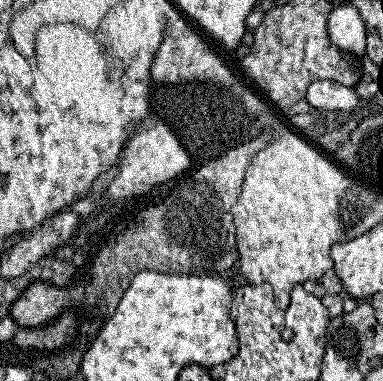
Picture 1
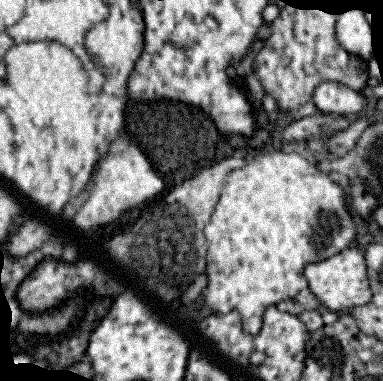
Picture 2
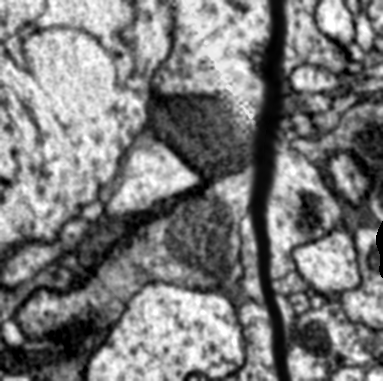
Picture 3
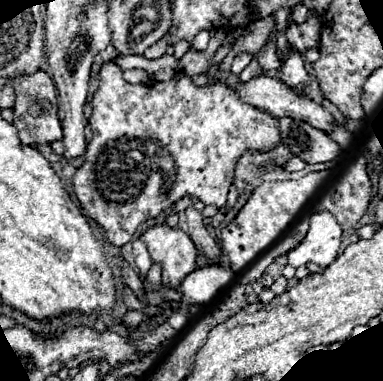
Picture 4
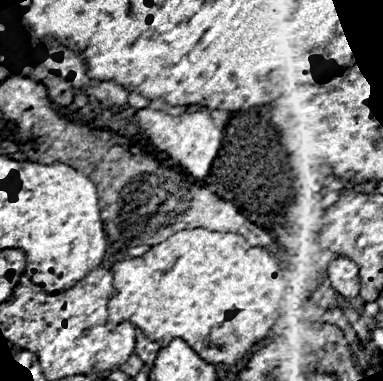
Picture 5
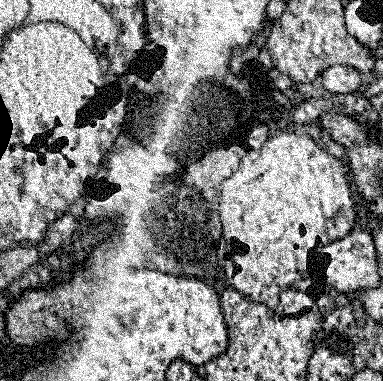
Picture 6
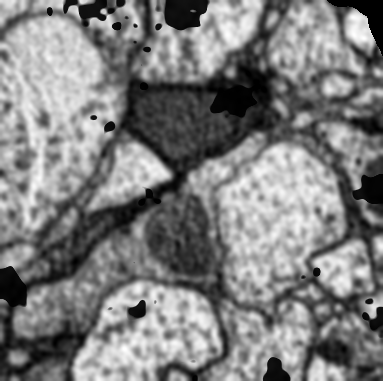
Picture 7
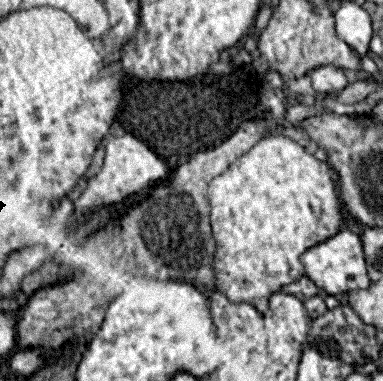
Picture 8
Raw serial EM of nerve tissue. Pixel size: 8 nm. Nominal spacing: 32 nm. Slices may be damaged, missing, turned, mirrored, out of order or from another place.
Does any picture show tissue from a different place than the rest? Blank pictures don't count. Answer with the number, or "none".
4

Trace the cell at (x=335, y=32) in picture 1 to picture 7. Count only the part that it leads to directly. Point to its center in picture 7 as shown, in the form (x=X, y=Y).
(x=361, y=29)

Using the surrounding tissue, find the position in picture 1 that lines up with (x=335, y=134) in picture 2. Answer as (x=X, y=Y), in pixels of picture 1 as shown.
(x=329, y=129)

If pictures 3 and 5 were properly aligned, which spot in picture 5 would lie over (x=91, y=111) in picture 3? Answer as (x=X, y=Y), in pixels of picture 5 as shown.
(x=227, y=59)

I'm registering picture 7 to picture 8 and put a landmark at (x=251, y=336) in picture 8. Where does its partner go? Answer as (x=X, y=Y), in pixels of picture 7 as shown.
(x=258, y=341)

